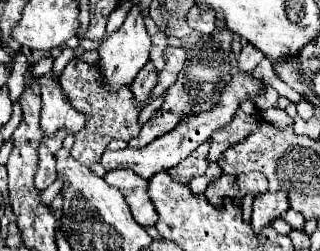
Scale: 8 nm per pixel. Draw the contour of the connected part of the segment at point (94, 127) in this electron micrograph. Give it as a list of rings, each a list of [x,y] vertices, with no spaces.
[[[70,60],[68,66],[64,68],[60,76],[60,84],[70,96],[70,102],[78,112],[86,116],[86,126],[80,130],[78,136],[74,136],[74,146],[72,146],[72,158],[82,162],[84,166],[90,166],[100,160],[106,144],[114,138],[122,140],[132,140],[138,132],[138,112],[140,108],[134,106],[134,96],[130,94],[130,88],[120,90],[118,94],[102,94],[102,88],[98,86],[98,68],[80,60]]]

